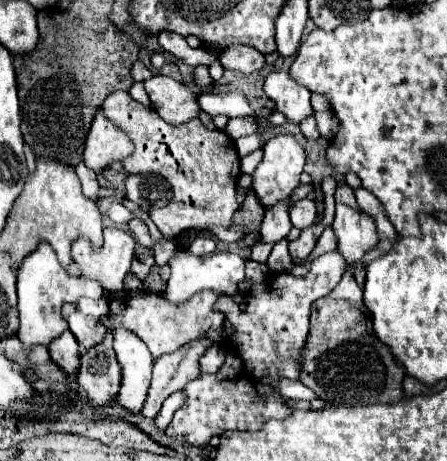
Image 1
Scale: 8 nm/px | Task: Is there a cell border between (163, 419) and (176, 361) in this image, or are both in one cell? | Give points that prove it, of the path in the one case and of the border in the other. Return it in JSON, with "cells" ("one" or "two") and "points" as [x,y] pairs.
{"cells":"two","points":[[155,419],[159,415],[159,412],[161,411],[163,402],[169,396],[171,396],[171,394],[174,394],[178,391],[182,391]]}

